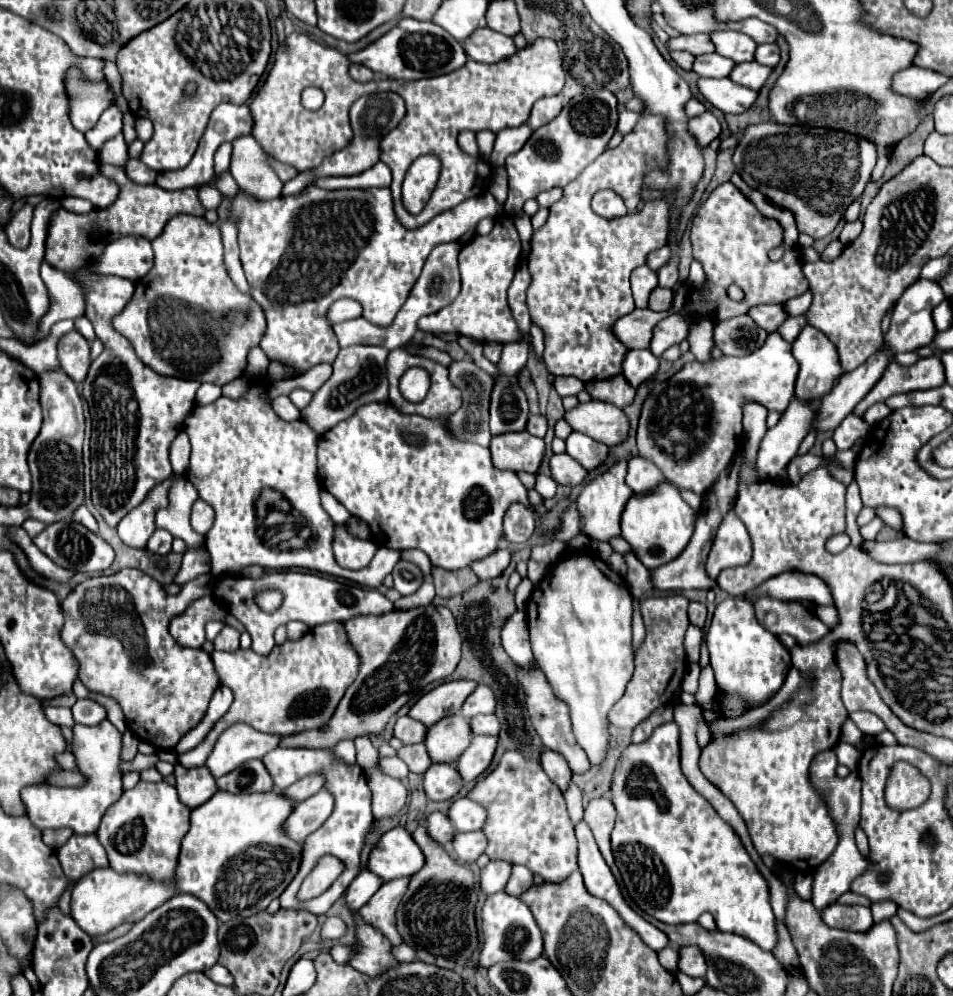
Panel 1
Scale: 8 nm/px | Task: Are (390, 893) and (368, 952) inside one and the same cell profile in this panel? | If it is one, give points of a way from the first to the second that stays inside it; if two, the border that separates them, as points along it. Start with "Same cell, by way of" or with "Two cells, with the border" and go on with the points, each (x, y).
Two cells, with the border (358, 911), (358, 915), (369, 926), (380, 930), (381, 934), (384, 934), (385, 938), (389, 939), (392, 946)

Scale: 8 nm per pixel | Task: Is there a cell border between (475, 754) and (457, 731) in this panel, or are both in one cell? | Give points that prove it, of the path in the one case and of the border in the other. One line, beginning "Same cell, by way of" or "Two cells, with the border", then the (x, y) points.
Two cells, with the border (454, 765), (457, 763), (459, 756), (461, 756), (461, 754), (463, 754), (463, 752), (469, 747), (469, 744), (472, 740), (472, 735)

